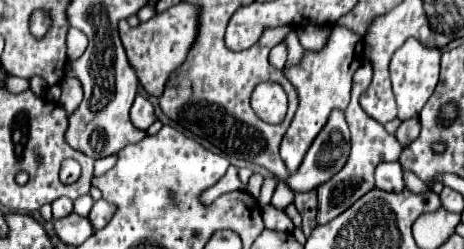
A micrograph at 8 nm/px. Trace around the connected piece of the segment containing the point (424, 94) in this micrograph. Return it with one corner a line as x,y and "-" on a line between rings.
409,38
393,56
391,60
391,78
395,84
395,96
397,96
397,106
399,106
399,118
407,120
413,116
419,116
421,108
433,94
437,82
439,82
439,58
441,52
439,48
427,48
415,38

